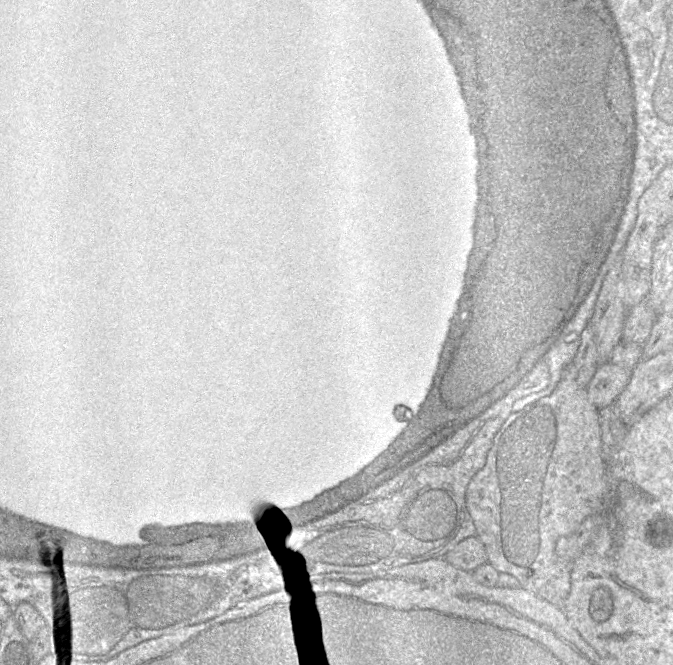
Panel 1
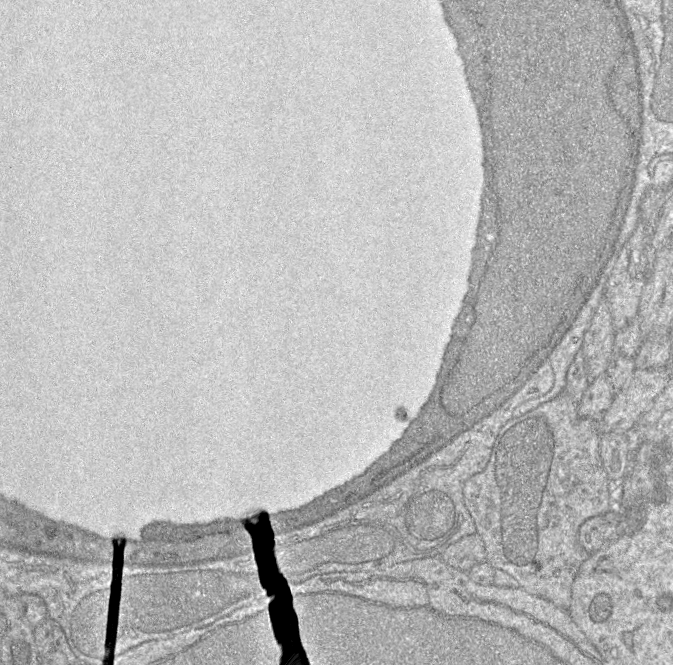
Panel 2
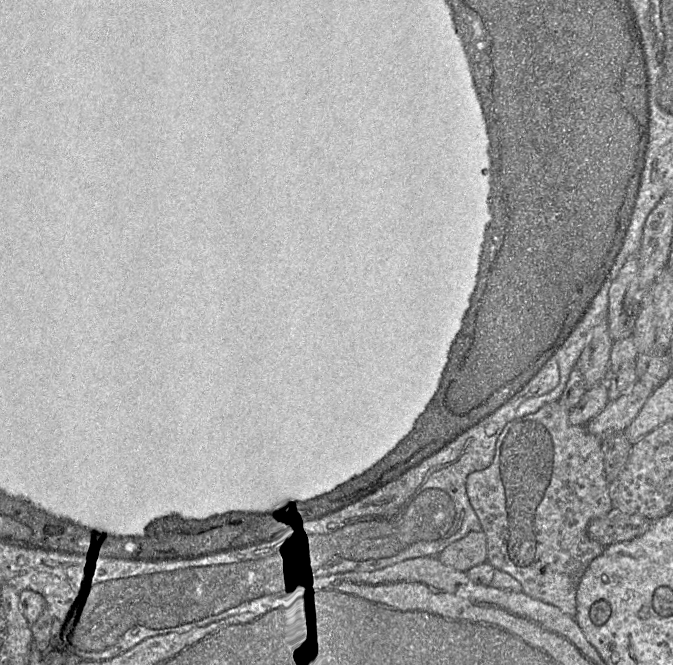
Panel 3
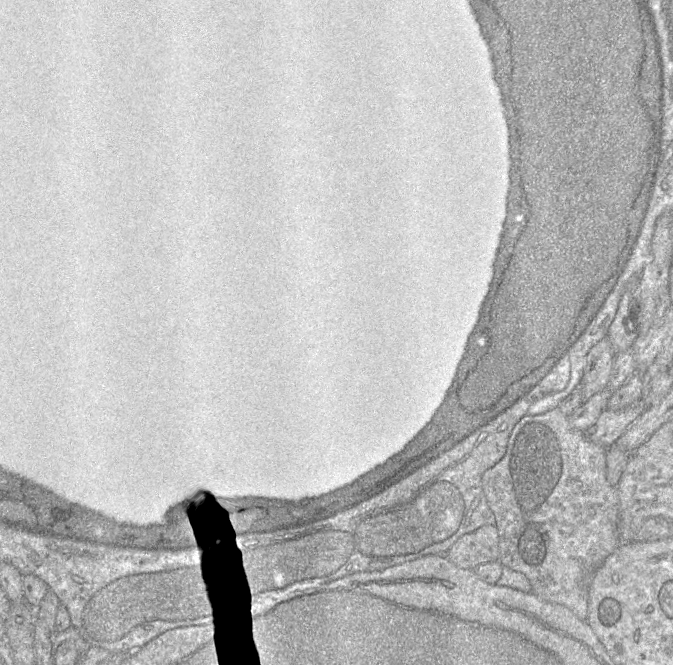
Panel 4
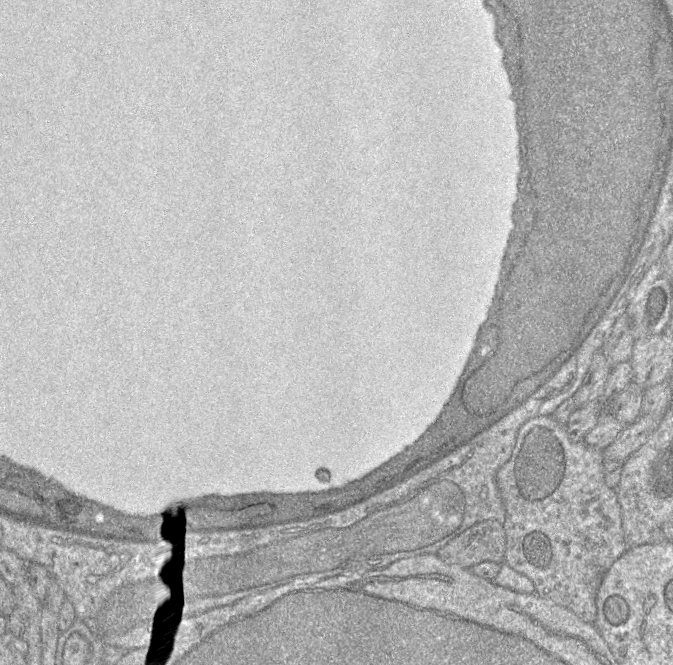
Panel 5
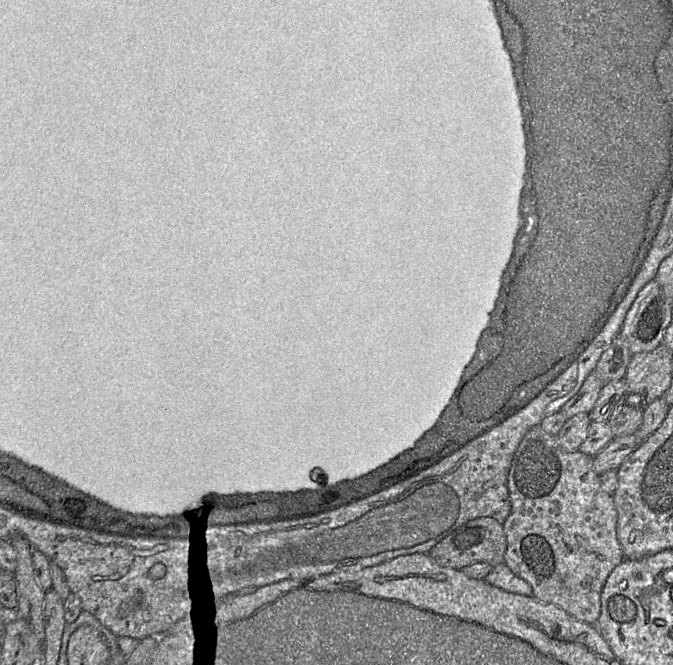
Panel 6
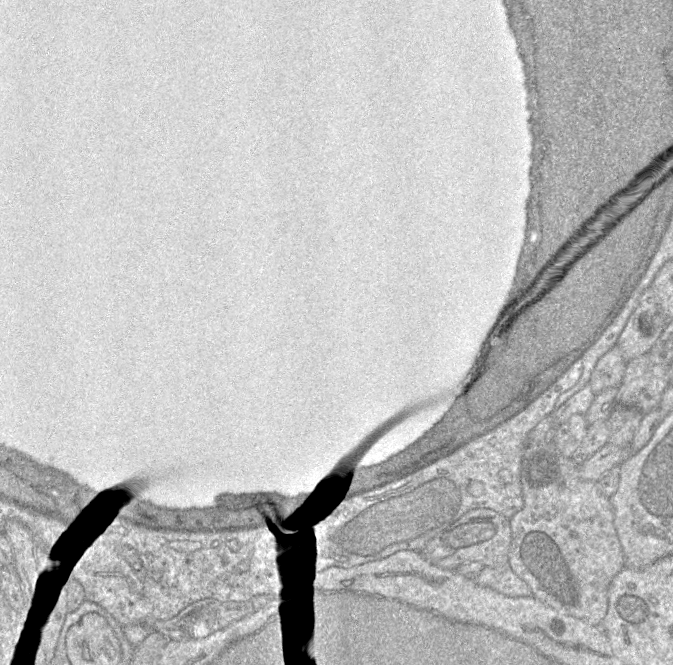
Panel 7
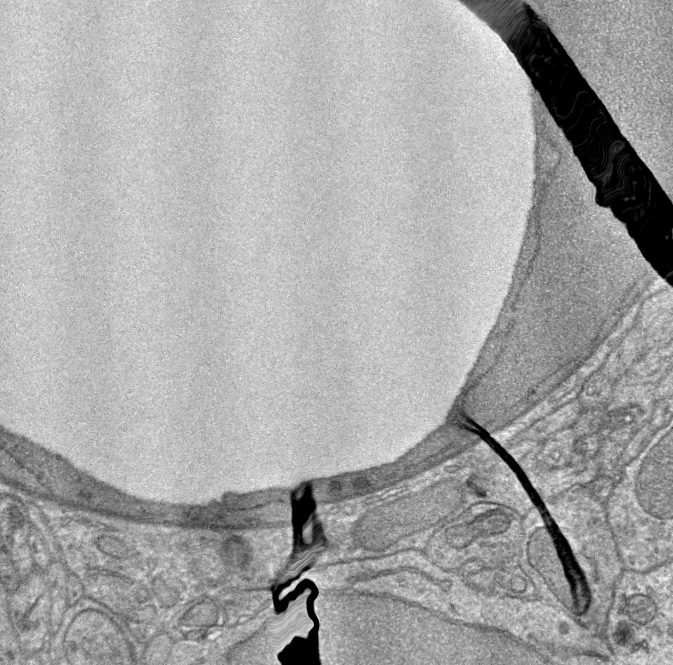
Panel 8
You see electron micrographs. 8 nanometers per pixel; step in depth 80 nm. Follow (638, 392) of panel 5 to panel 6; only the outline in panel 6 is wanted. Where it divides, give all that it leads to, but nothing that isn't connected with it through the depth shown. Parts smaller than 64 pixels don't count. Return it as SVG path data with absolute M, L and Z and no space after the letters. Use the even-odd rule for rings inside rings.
M627 393L608 420L614 437L637 433L642 424L643 410L639 395Z

